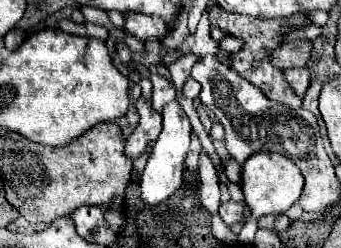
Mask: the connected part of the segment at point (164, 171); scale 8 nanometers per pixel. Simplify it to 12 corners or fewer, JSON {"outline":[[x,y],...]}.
{"outline":[[178,105],[162,109],[162,133],[140,177],[148,205],[182,185],[192,125]]}

